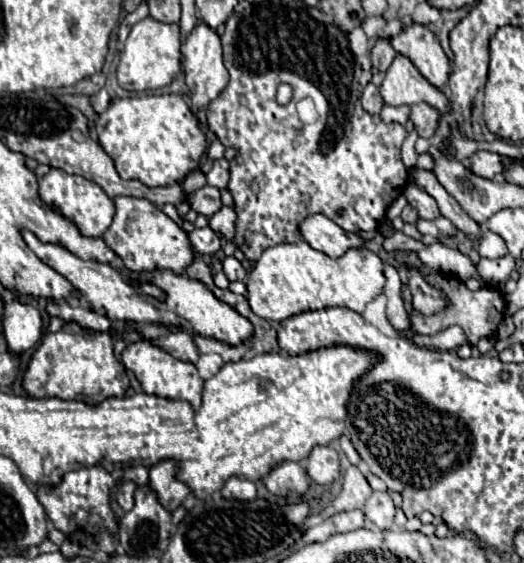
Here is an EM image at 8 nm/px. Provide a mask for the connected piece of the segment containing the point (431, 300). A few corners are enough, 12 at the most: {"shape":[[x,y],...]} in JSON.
{"shape":[[417,269],[407,271],[415,311],[433,315],[447,297],[433,289]]}

